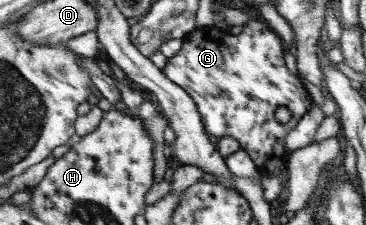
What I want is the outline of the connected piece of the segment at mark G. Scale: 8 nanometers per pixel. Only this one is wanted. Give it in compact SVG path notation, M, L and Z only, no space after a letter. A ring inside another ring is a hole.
M257 17L243 27L238 35L212 25L196 28L184 37L183 47L175 57L168 58L163 71L174 83L185 89L197 102L199 111L208 133L217 140L222 137L234 137L242 149L250 154L251 159L264 175L278 175L287 169L290 151L287 136L291 130L314 107L314 99L301 83L298 74L291 73L285 63L287 46L261 18ZM286 107L290 118L281 123L277 120L277 109Z

